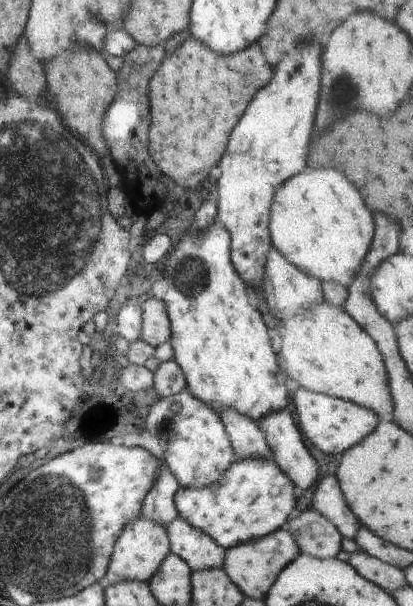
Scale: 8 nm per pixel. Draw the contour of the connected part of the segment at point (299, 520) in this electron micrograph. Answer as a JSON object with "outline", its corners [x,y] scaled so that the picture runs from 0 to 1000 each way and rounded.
{"outline":[[[760,840],[707,850],[692,871],[714,888],[729,913],[787,924],[816,921],[828,908],[828,881]]]}

